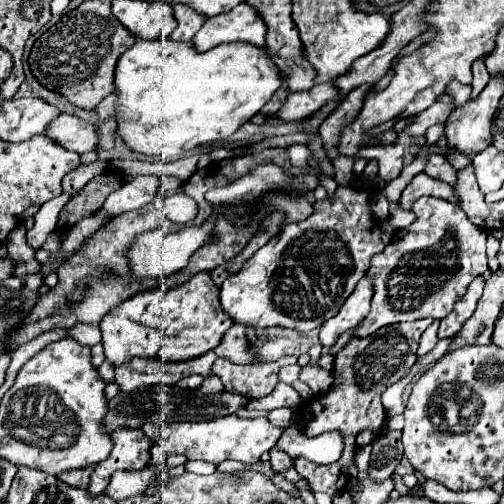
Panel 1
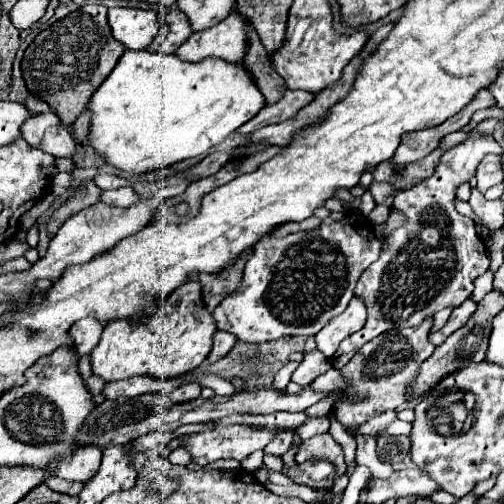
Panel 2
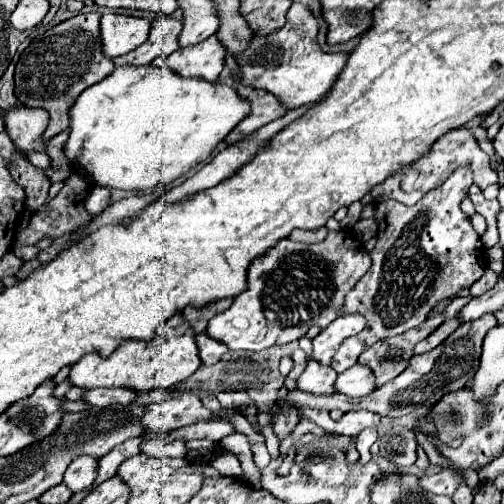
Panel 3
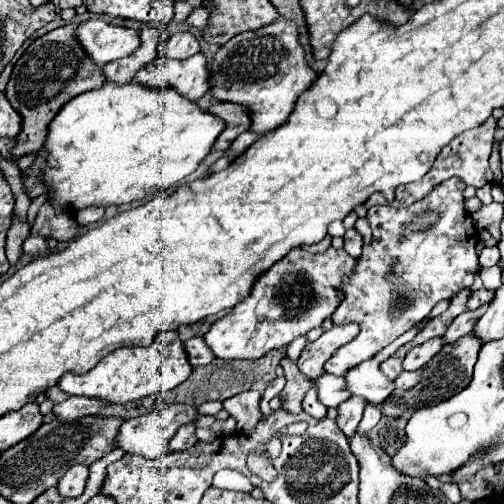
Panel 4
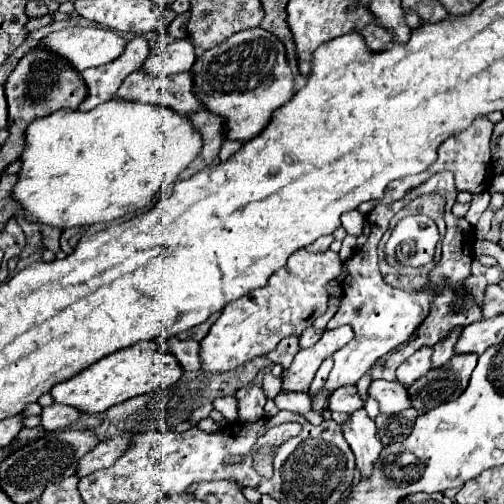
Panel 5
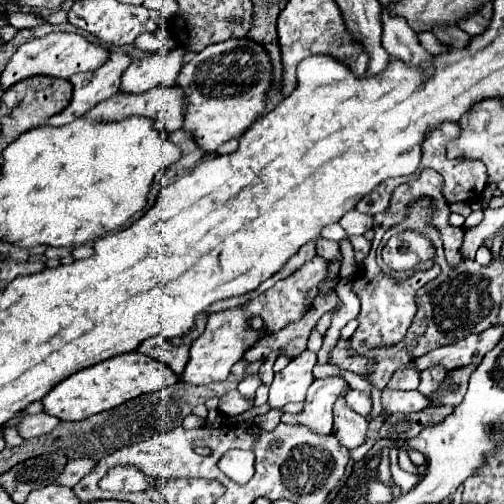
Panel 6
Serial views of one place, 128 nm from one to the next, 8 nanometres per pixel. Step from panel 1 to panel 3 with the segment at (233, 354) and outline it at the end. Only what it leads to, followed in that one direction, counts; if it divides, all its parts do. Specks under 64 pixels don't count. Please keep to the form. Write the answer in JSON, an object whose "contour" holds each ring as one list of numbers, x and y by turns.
{"contour":[[204,332,196,336,196,344,198,344,198,352,200,352,198,356,200,356,200,360,202,360,204,366,216,364,228,352,228,348,220,346,216,340,210,340,210,336,204,334]]}

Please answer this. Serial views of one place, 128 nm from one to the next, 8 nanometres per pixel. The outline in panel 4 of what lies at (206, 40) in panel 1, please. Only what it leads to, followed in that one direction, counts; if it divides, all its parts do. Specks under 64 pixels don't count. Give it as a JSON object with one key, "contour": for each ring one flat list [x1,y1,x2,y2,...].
{"contour":[[202,52,188,60,156,58,136,72,134,82,160,90,172,88,190,102,198,102,208,92,208,70]]}

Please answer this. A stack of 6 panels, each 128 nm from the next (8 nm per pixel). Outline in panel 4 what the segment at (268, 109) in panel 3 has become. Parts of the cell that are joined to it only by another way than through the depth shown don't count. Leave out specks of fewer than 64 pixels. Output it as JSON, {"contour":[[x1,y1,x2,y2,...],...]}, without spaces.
{"contour":[[214,100,214,104,208,108,208,112,212,116,222,118,224,124,226,124,222,134,216,138,216,142,212,146,212,152,216,152,216,150,224,152,238,134,248,130,250,116,248,116,248,110,244,106,240,106,240,104,224,104,224,102]]}

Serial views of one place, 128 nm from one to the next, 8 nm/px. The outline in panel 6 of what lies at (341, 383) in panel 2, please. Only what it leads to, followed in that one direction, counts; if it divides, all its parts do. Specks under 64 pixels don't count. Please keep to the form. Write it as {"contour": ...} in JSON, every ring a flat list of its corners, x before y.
{"contour":[[382,390,382,408,388,408,388,414,410,414,410,412,420,412,430,406,430,400,420,394,418,390,410,392,384,392]]}

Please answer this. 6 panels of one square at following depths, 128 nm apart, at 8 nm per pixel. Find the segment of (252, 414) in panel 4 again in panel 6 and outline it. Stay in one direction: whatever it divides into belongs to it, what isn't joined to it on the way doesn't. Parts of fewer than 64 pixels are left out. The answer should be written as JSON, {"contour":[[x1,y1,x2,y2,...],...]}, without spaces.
{"contour":[[246,374,242,380,240,380,240,384,238,384,238,392,242,394,242,396,246,396,246,398,254,398,254,392,256,392,256,388,262,384,262,380,260,380,260,376,258,374]]}

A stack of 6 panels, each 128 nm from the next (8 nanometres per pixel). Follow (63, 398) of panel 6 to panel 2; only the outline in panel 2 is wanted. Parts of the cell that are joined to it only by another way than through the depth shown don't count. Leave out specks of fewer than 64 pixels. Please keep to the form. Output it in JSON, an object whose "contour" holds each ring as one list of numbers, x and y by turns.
{"contour":[[188,282,180,286,164,308,140,324,128,320,114,320,102,332,100,342,90,352,92,374,100,376,104,382,126,380,132,376,152,376,158,380,170,380,196,370,212,350,212,334,216,332,216,322,212,314,200,304,200,284]]}

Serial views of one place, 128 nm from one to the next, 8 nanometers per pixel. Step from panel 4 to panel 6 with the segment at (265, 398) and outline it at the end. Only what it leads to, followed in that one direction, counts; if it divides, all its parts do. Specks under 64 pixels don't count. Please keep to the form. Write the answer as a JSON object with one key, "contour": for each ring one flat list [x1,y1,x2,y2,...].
{"contour":[[272,352,272,354,262,362,262,366,260,366,260,378,262,378,262,382,264,382,266,386,270,386,270,384,272,384,272,378,274,378,272,364,276,362,276,358,278,358,278,356,280,356,278,352]]}

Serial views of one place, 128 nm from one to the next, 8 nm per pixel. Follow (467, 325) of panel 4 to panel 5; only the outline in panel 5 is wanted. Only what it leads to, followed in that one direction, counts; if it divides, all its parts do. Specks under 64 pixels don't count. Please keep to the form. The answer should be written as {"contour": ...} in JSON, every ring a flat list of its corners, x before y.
{"contour":[[460,328,456,332,452,332,452,336,448,336,448,340,442,340,440,344,434,346,434,352,432,352,432,368,440,368,444,366,450,358,452,358,452,344,456,342,456,336,460,336]]}

